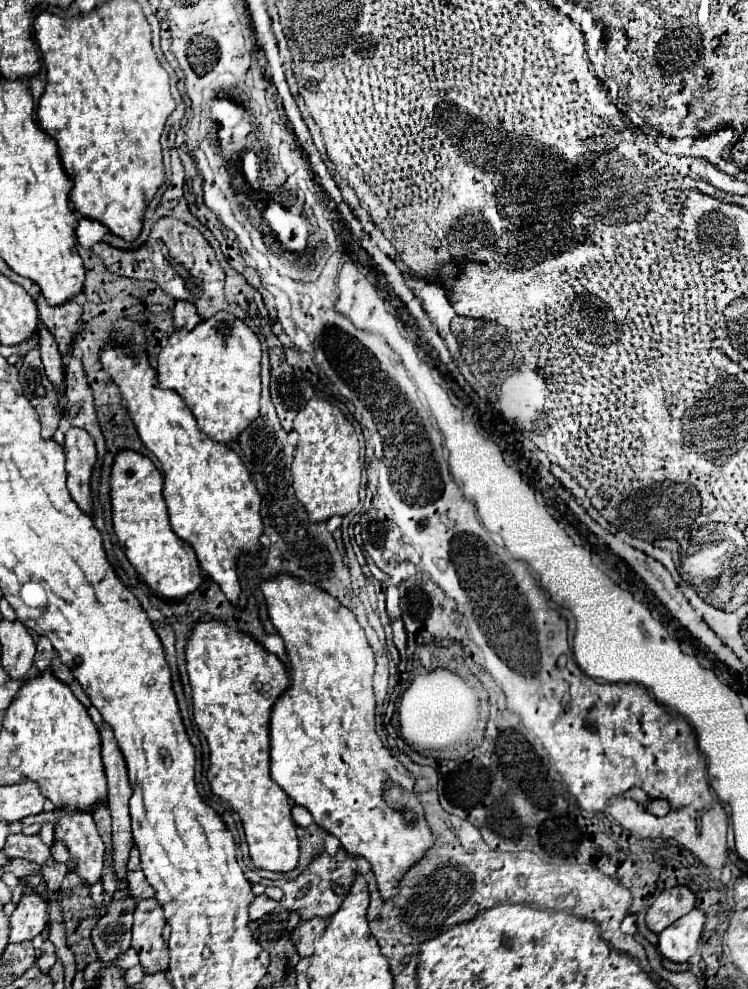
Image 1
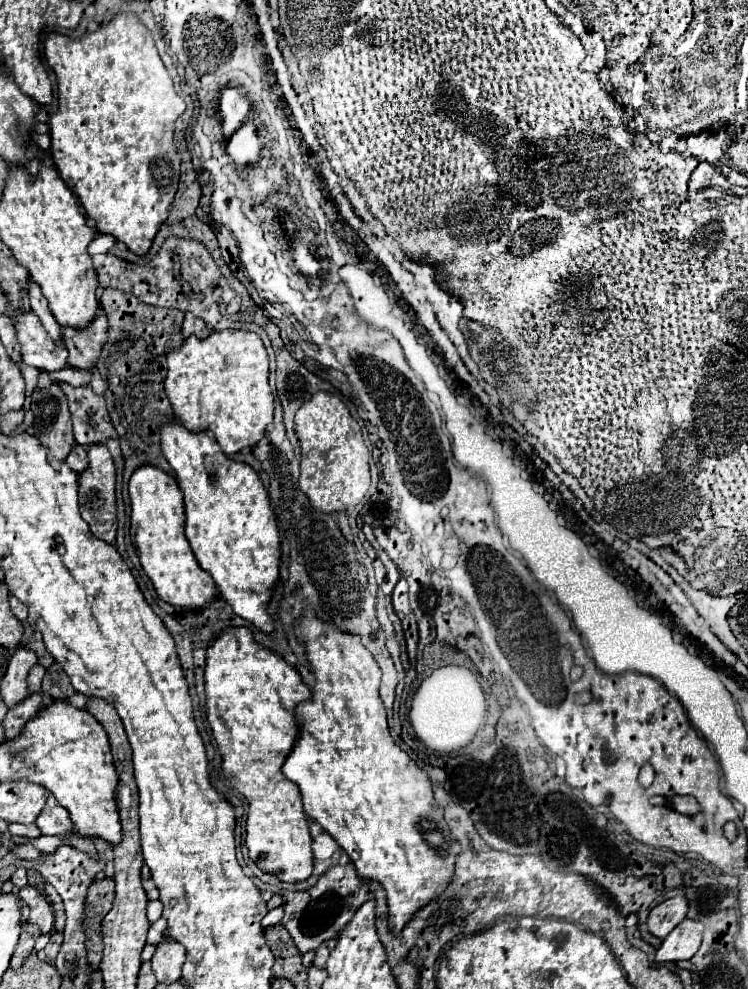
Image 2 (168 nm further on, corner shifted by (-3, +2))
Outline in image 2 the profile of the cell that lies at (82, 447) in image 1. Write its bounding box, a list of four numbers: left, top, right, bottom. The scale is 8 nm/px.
[79,445,117,545]

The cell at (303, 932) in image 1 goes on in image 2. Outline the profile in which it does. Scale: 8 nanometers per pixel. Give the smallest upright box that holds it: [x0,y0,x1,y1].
[313,939,335,969]

